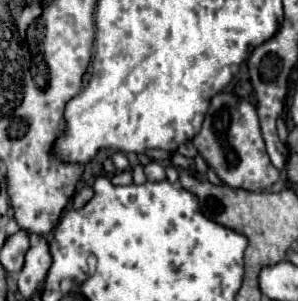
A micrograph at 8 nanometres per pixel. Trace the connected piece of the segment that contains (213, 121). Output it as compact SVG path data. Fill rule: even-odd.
M219 92L217 96L213 96L205 122L199 134L193 138L193 146L217 172L217 176L225 180L225 184L229 184L231 188L263 192L279 180L279 170L271 164L265 150L255 106L231 92Z

